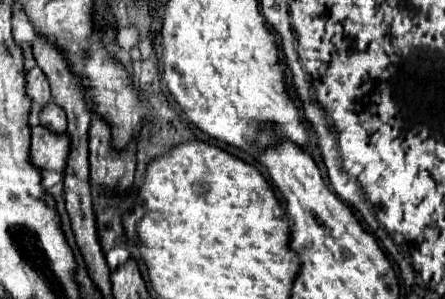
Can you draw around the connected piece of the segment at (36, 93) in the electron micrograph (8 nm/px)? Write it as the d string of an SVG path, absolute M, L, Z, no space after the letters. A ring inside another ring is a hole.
M34 67L28 71L28 93L30 93L30 99L34 103L40 103L42 107L50 101L50 85L40 67Z

